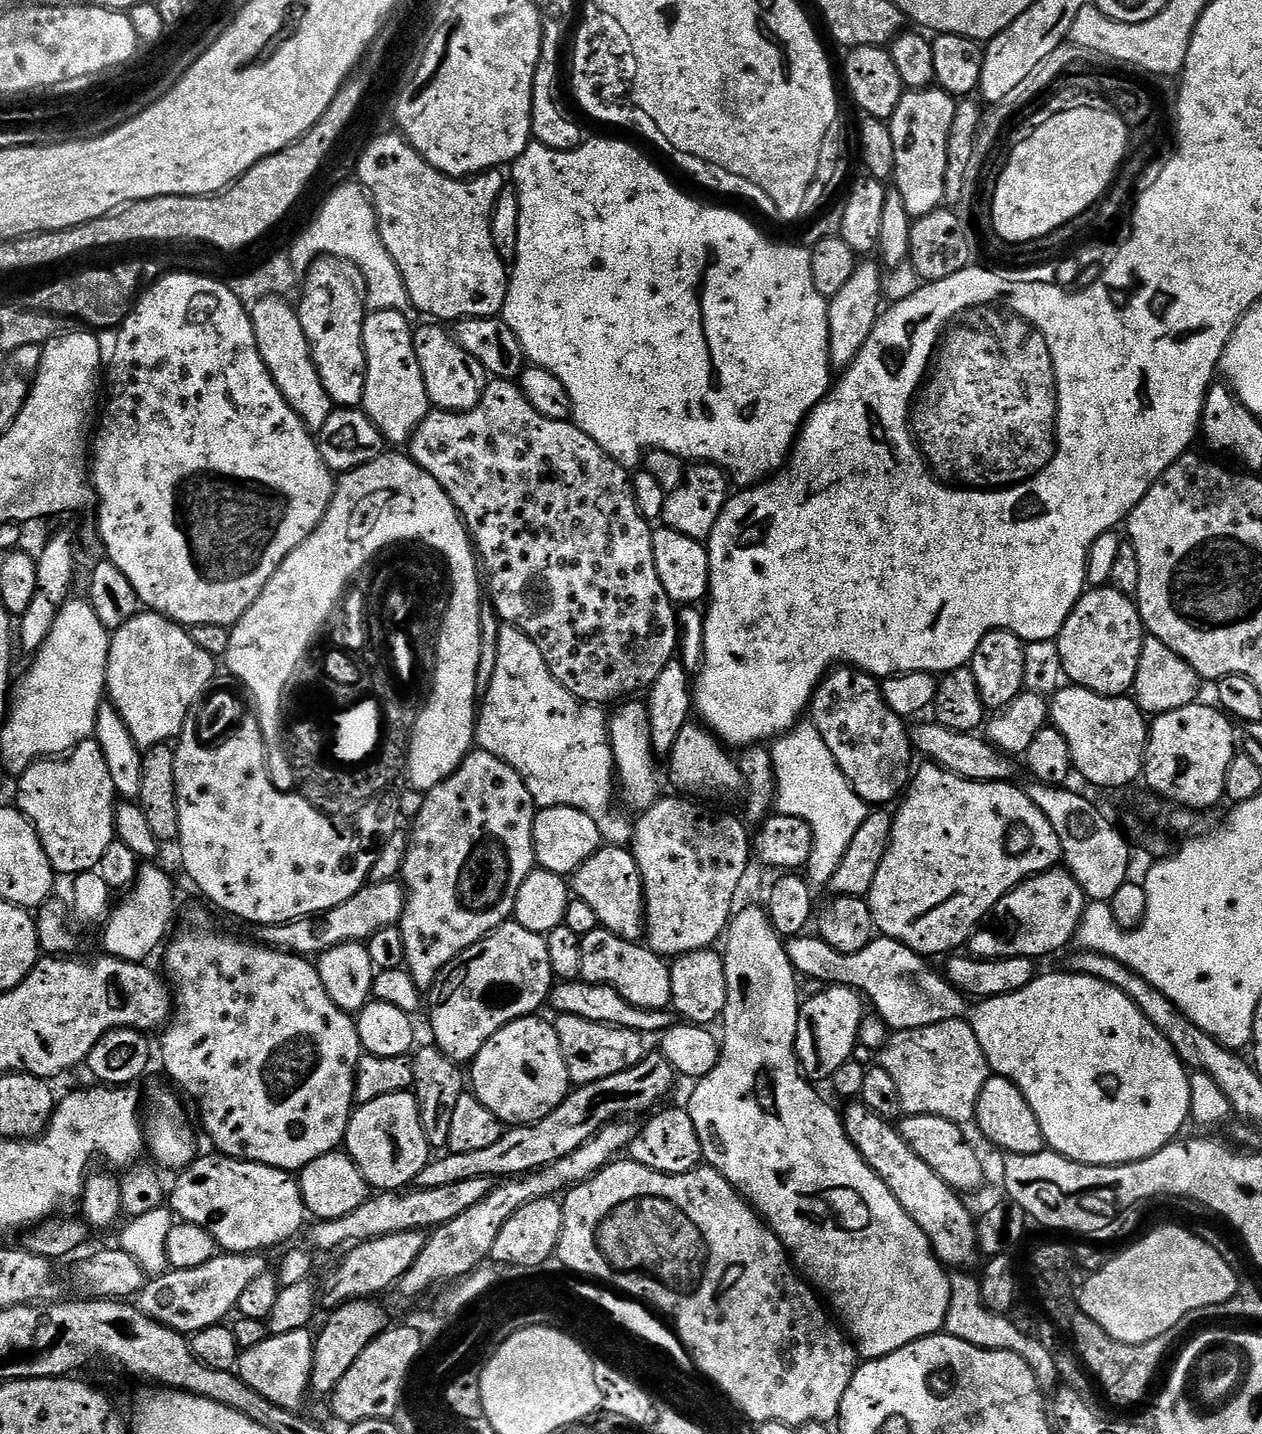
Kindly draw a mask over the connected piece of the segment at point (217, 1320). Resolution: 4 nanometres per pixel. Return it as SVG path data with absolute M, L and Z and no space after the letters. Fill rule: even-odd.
M217 1254L214 1258L210 1258L210 1262L202 1262L202 1266L194 1266L194 1270L182 1270L181 1268L174 1268L164 1272L160 1276L151 1277L145 1283L144 1289L140 1292L140 1295L135 1297L134 1303L137 1308L141 1308L142 1311L148 1316L154 1318L158 1322L162 1322L166 1327L173 1328L176 1332L182 1332L185 1334L191 1334L198 1330L206 1330L210 1326L215 1324L223 1324L229 1318L228 1315L233 1315L236 1312L236 1303L238 1298L242 1298L242 1290L246 1290L247 1284L250 1283L251 1279L256 1278L258 1274L269 1271L270 1264L268 1264L267 1255L264 1254Z

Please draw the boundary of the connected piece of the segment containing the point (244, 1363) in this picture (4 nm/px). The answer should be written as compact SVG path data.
M308 1328L294 1330L290 1334L268 1336L258 1346L243 1349L238 1361L238 1375L250 1390L258 1390L262 1398L270 1398L274 1406L282 1406L291 1412L303 1409L304 1399L310 1396L312 1383L312 1350L314 1336Z

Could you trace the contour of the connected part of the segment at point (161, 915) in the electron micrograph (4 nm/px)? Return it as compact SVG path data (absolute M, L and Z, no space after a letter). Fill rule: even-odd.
M156 862L141 863L140 872L132 887L123 893L124 901L111 909L107 923L102 928L103 951L107 955L139 964L147 961L147 956L160 943L160 947L165 943L169 935L168 923L171 922L172 911L176 908L176 888L172 885L171 878L158 865Z

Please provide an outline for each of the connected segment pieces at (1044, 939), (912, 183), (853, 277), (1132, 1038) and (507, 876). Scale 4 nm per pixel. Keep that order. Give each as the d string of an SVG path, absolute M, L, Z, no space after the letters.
M1057 866L1049 872L1039 872L1037 876L1022 881L996 903L996 921L989 928L977 927L966 945L967 951L982 960L1007 956L1048 956L1073 943L1085 907L1084 891L1069 871Z
M939 86L908 90L898 102L898 110L894 110L888 124L894 142L896 163L894 187L898 190L898 194L902 194L902 202L909 216L913 218L930 214L945 203L947 140L957 109L957 97Z
M857 263L856 269L848 275L842 290L830 297L826 304L828 314L828 359L836 370L849 368L854 358L866 344L882 311L880 291L884 284L880 281L882 268L879 263Z
M1067 970L1052 972L1049 976L1037 975L1025 988L1010 994L1001 996L989 996L981 999L980 1004L971 1009L970 1023L977 1035L978 1042L984 1051L985 1057L991 1071L997 1076L1005 1076L1010 1082L1022 1090L1026 1102L1034 1110L1034 1118L1038 1118L1038 1126L1044 1135L1044 1143L1051 1151L1057 1152L1059 1156L1070 1158L1074 1162L1083 1164L1129 1164L1135 1160L1145 1160L1150 1154L1162 1150L1167 1144L1172 1143L1181 1135L1180 1132L1190 1120L1190 1098L1194 1095L1194 1088L1188 1081L1189 1069L1178 1058L1178 1054L1166 1042L1166 1038L1156 1029L1154 1022L1142 1014L1129 996L1122 990L1118 990L1106 981L1096 977L1073 975Z
M469 752L450 778L424 793L422 810L411 821L408 849L400 867L399 879L406 895L398 925L406 946L406 970L421 990L431 989L440 971L458 954L513 919L518 890L537 867L532 841L537 811L526 782L492 752Z

